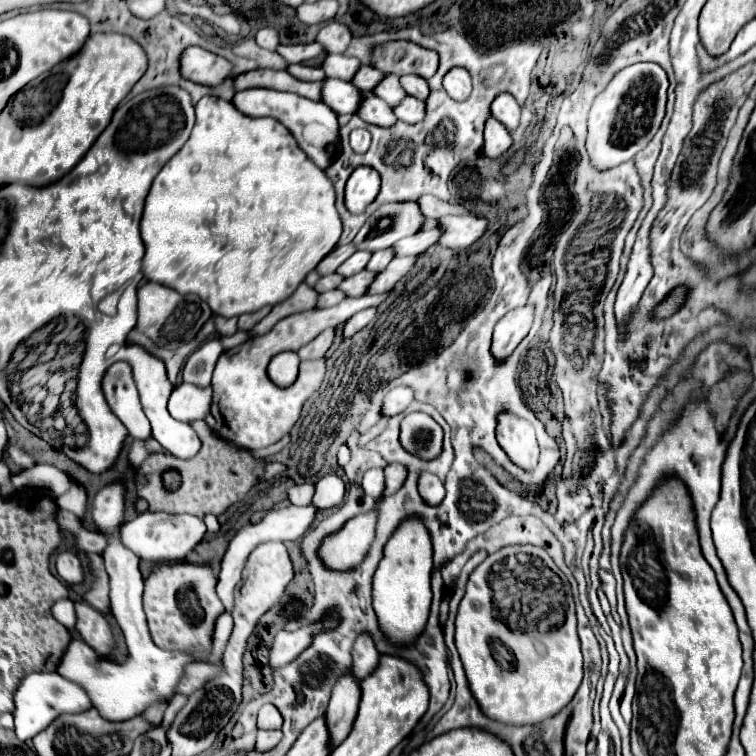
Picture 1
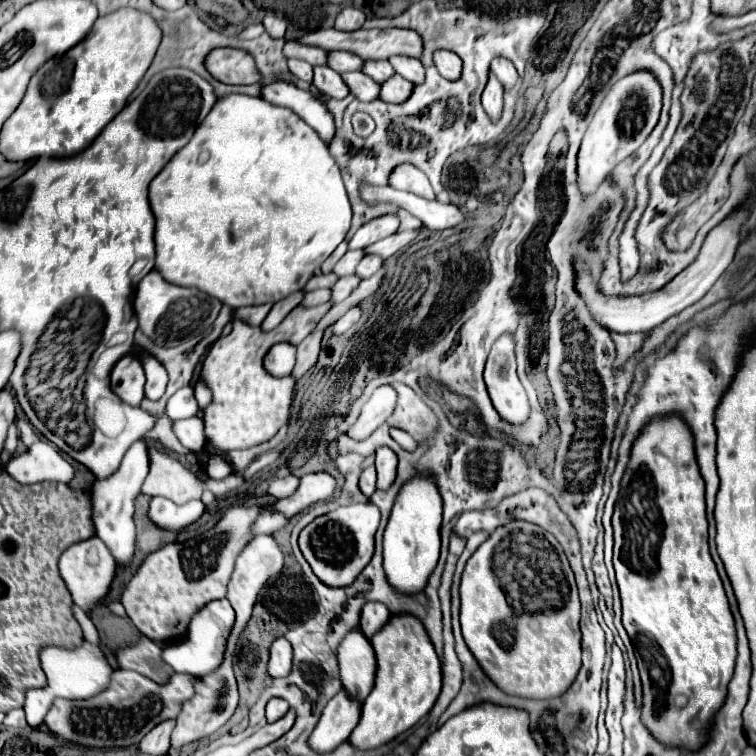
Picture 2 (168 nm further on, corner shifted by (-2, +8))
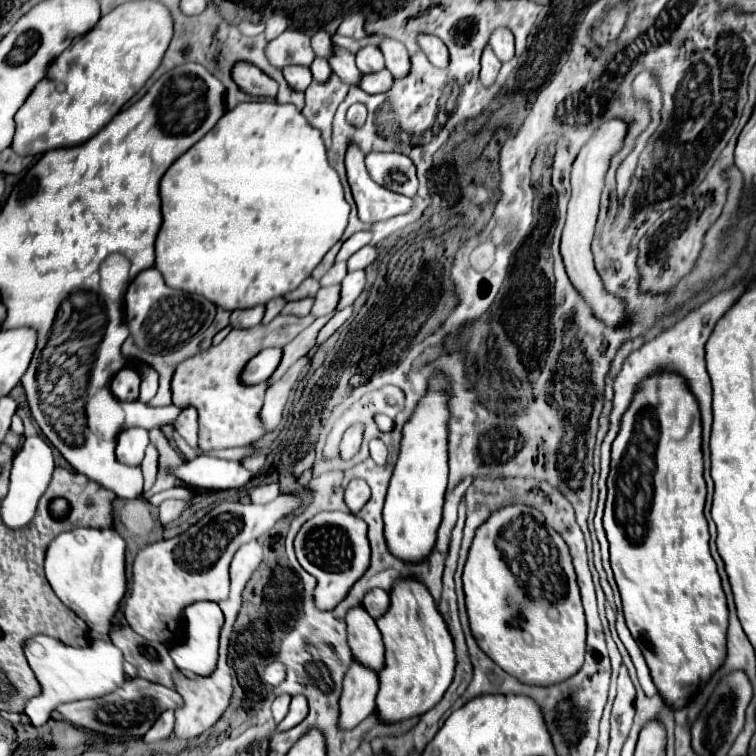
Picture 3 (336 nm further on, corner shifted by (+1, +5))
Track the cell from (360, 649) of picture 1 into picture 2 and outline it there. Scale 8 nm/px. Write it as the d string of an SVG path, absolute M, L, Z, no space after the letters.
M380 602L366 604L362 608L362 616L360 616L360 630L366 638L372 638L388 620L390 620L390 612L384 604L380 604Z

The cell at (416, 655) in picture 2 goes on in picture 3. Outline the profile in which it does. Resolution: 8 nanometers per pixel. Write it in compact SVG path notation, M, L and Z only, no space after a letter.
M415 577L397 579L391 587L391 605L377 627L385 643L385 665L379 671L377 713L385 723L419 717L441 701L455 675L455 645L435 599Z

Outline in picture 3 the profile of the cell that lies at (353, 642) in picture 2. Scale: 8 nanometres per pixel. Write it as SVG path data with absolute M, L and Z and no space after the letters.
M355 605L347 617L347 643L353 659L361 659L367 667L381 671L383 667L383 641L375 625L375 619L365 611L363 605Z

